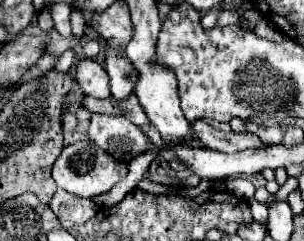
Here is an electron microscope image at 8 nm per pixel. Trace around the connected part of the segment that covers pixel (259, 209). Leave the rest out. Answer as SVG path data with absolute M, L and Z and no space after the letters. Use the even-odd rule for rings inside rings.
M250 199L248 205L250 205L250 209L252 209L254 219L266 223L266 219L268 219L268 207L266 207L266 203L260 203L260 201L256 201L256 199Z

